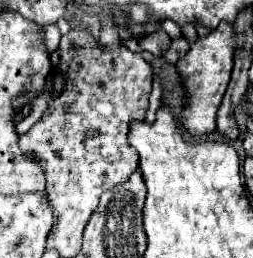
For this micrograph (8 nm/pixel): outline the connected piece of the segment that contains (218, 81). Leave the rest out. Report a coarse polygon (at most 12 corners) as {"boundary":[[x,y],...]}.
{"boundary":[[234,25],[190,43],[176,63],[188,91],[184,123],[202,135],[230,81]]}

